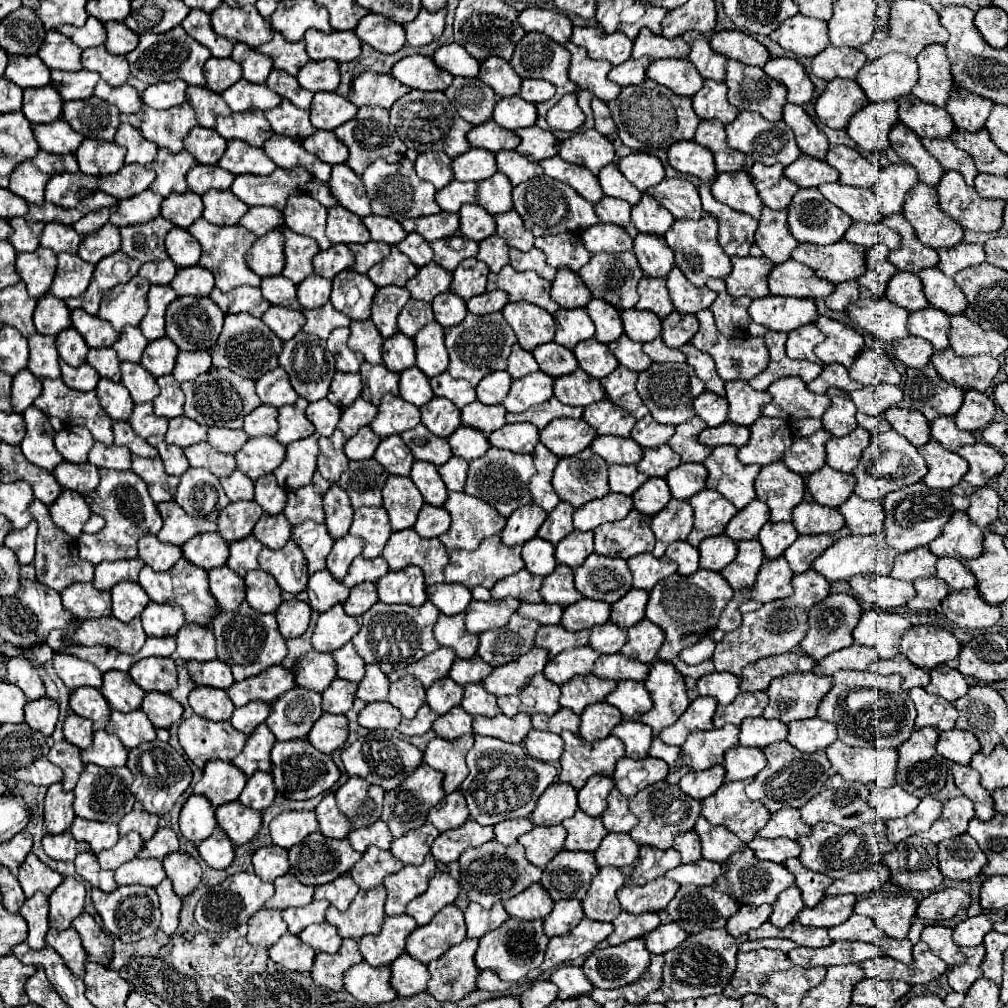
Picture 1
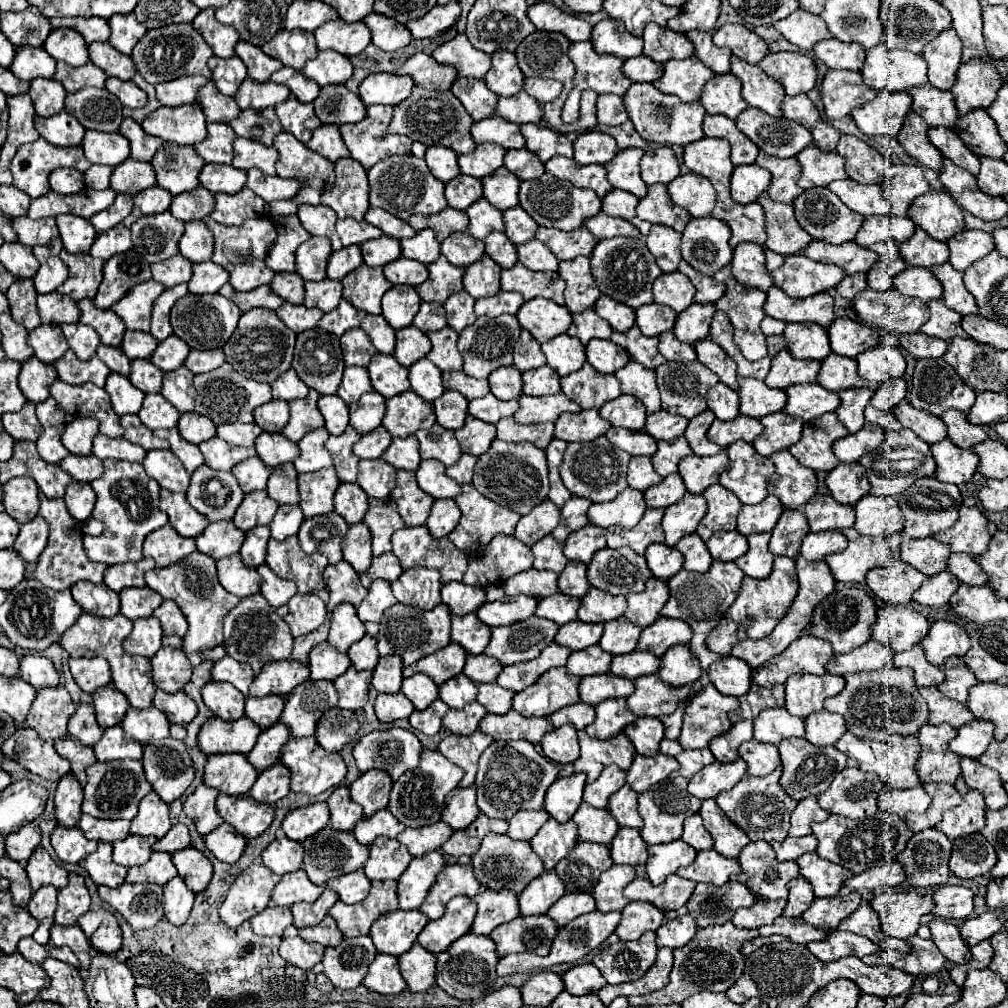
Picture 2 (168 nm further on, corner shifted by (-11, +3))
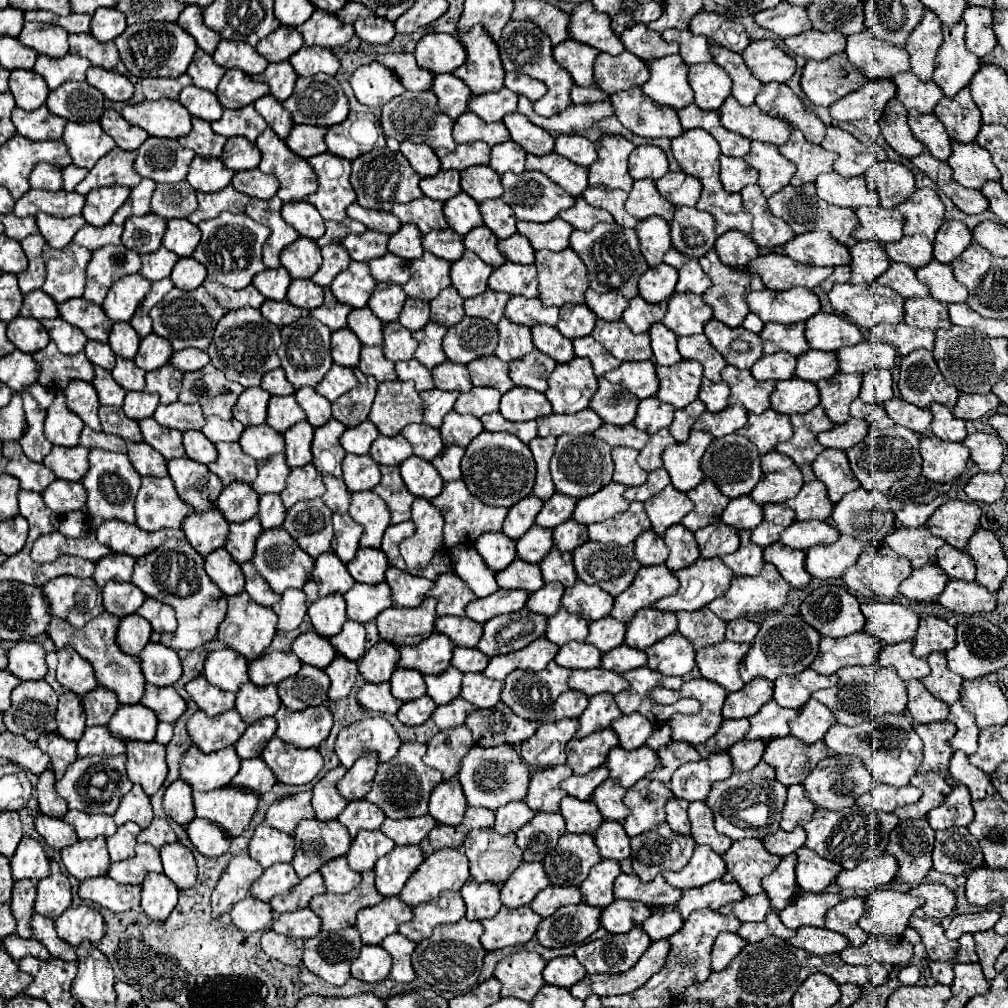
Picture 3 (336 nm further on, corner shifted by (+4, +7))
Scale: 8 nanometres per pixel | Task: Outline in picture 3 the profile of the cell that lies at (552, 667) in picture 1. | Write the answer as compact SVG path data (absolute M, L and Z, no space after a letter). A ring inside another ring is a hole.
M570 642L560 648L554 660L564 668L578 670L578 668L598 668L600 658L602 658L602 652L596 650L596 646L588 642Z

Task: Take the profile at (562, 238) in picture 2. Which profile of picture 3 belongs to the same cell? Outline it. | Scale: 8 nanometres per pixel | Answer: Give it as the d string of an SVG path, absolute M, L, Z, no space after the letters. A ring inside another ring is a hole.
M554 218L546 224L530 224L530 222L516 222L516 228L520 234L524 234L534 250L554 250L560 252L570 246L570 234L572 226L564 222L562 218Z

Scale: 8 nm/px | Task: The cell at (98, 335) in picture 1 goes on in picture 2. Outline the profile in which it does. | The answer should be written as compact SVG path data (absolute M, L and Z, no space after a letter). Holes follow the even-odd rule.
M79 300L77 302L79 310L81 310L81 324L87 324L91 328L97 330L97 334L101 336L101 342L107 346L119 346L125 334L125 326L123 320L119 316L115 316L111 310L99 310L91 304L91 300Z

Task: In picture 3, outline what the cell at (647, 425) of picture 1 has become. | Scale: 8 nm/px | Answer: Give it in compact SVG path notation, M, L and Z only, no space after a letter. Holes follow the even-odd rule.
M644 398L640 400L634 426L648 434L656 434L656 430L668 428L672 424L674 410L676 408L672 408L672 404L664 404L658 398Z

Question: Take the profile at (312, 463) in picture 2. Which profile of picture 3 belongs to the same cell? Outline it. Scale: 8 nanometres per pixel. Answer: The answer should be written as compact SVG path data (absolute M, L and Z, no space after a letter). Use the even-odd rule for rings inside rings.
M306 420L298 422L296 426L284 432L284 442L286 442L284 454L290 468L306 466L312 462L312 450L310 450L312 438L314 438L314 426L308 424Z

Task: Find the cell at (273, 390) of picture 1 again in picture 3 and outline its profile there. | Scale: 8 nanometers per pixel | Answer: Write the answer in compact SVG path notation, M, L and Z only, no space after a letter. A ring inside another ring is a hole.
M280 368L264 374L260 386L262 386L262 390L266 390L272 396L290 396L296 392L294 386L284 378L284 370L280 370Z

